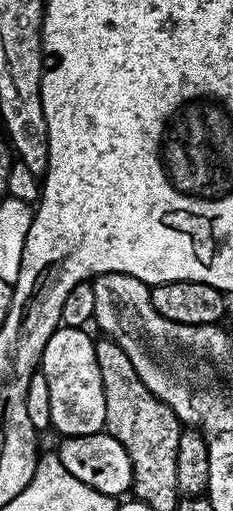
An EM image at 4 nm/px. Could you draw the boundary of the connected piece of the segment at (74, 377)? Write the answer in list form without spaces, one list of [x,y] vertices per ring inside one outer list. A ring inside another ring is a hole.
[[[61,327],[50,335],[50,343],[46,343],[46,351],[42,362],[42,372],[50,389],[50,419],[51,428],[60,432],[61,438],[81,437],[98,433],[104,429],[106,419],[106,395],[102,391],[102,371],[98,371],[98,355],[96,341],[88,334],[87,328],[69,329]]]

